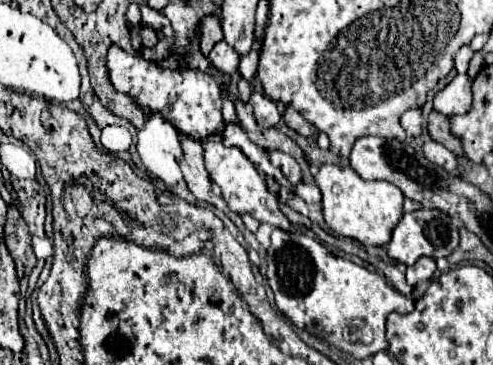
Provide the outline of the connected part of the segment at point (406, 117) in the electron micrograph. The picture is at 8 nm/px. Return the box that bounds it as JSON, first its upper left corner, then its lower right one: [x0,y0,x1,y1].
[401,108,423,138]

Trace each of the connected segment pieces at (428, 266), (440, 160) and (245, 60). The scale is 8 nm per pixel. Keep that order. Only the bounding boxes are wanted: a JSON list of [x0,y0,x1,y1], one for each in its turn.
[[407,258,437,286],[423,140,457,172],[239,40,259,80]]

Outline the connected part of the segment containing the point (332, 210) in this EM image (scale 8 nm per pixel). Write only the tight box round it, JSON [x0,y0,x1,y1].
[315,164,403,246]

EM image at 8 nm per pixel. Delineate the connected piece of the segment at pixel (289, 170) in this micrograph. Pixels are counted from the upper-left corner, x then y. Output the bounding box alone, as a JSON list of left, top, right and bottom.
[269,150,301,188]

